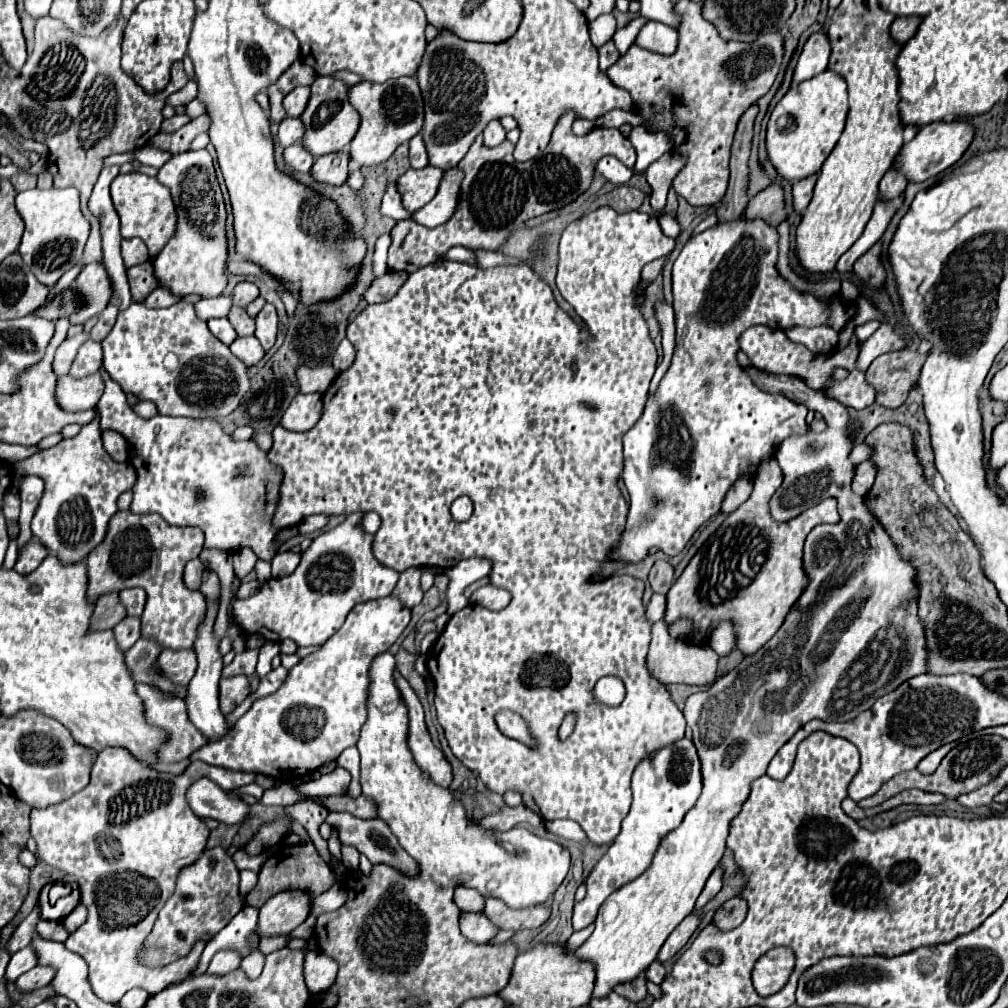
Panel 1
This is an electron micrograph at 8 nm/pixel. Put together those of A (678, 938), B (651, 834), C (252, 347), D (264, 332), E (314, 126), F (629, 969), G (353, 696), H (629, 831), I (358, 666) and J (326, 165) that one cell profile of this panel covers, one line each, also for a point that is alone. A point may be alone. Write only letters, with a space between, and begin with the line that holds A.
A
B H
C
D
E
F
G I
J

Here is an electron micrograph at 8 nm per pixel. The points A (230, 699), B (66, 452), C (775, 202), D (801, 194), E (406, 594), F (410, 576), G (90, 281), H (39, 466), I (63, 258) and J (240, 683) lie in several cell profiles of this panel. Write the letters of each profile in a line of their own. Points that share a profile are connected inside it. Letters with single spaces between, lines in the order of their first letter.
A J
B H
C
D
E F
G
I

